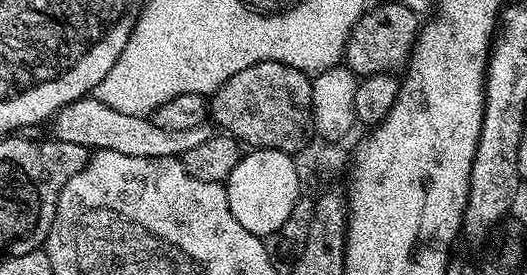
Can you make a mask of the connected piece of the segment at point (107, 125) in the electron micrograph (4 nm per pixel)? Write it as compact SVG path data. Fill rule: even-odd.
M93 95L82 97L60 109L50 122L54 140L65 143L77 143L89 151L108 149L109 151L121 151L121 155L133 155L134 157L149 157L159 159L161 157L178 157L182 159L186 153L193 151L200 143L205 143L213 135L210 124L204 123L197 127L181 127L181 131L173 131L169 127L157 127L150 116L138 117L137 115L125 115L125 111L113 111L113 107L105 107Z

